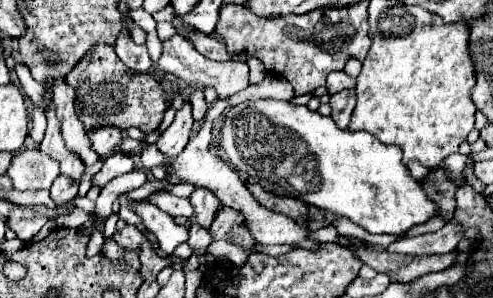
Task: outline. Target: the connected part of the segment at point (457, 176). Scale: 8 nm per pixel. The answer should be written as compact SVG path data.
M456 152L456 154L450 154L444 162L442 162L442 170L446 172L446 176L450 176L450 180L454 180L456 184L462 184L464 182L464 166L468 162L468 156Z

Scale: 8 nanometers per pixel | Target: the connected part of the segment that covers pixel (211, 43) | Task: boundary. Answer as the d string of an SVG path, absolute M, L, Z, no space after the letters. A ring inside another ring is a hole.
M190 32L188 40L194 44L194 48L206 56L208 60L216 60L216 62L226 62L230 60L230 54L226 52L226 46L216 38L216 36L206 36L202 32Z

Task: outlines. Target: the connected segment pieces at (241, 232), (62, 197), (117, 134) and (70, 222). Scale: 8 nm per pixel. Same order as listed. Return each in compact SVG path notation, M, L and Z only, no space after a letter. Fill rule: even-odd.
M222 208L210 228L210 234L214 240L228 240L232 244L244 246L244 248L254 248L254 240L248 232L248 228L244 226L244 218L240 212L232 210L232 208Z
M58 176L50 188L50 198L56 204L64 204L64 202L72 202L74 196L78 194L78 184L74 184L74 180L70 180L70 176Z
M114 126L86 130L86 136L90 136L90 144L94 144L94 152L98 152L98 156L104 156L112 148L116 148L122 140L122 132Z
M76 208L69 215L59 215L55 220L55 223L57 227L78 228L89 221L91 214L92 212Z

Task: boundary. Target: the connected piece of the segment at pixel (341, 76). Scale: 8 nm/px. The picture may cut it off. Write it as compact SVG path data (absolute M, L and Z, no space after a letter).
M330 72L328 78L326 78L326 90L328 94L334 94L334 92L340 92L342 88L354 88L356 86L356 80L346 76L344 72Z

